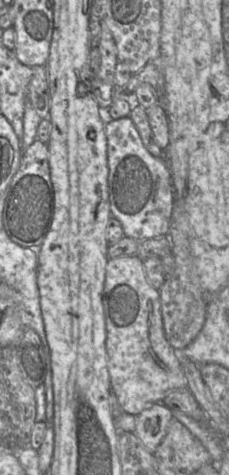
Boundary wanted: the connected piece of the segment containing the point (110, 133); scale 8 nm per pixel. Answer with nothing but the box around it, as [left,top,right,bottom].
[105,116,174,241]

